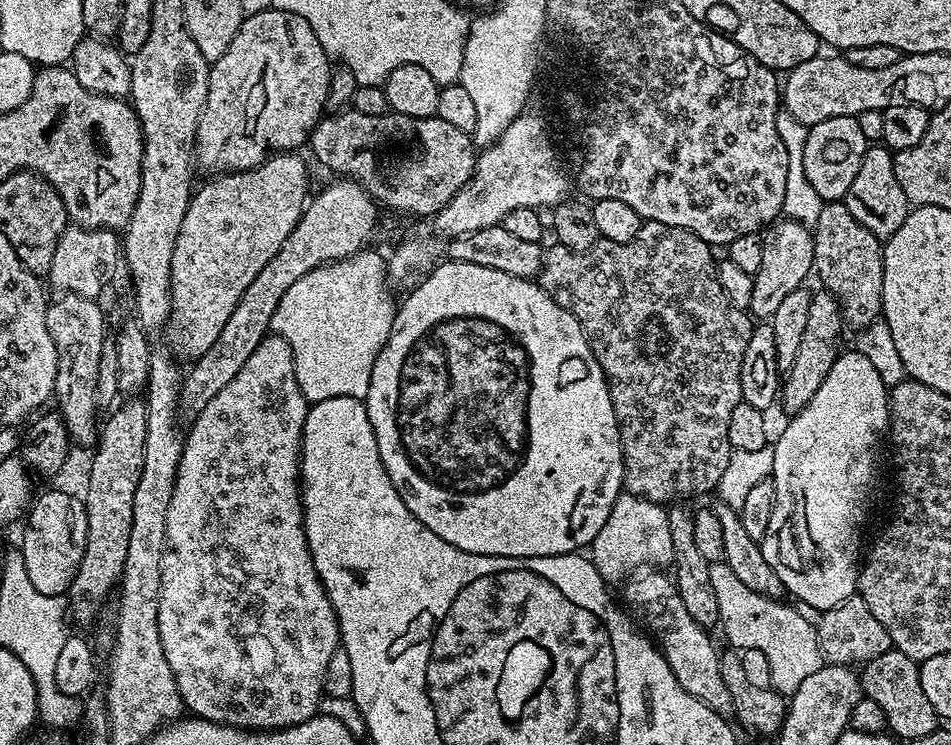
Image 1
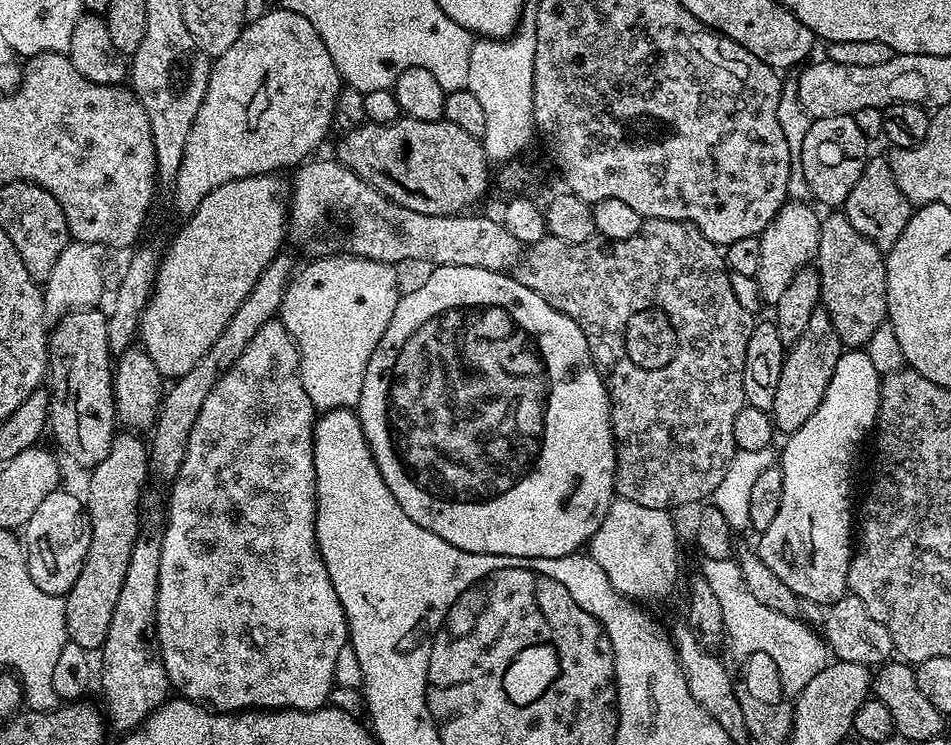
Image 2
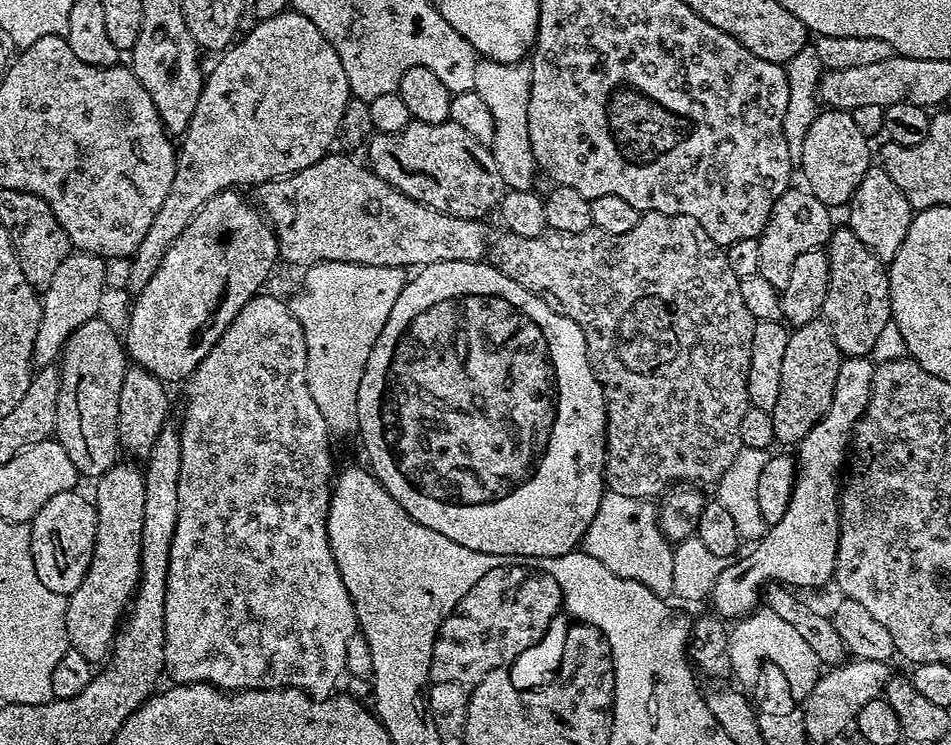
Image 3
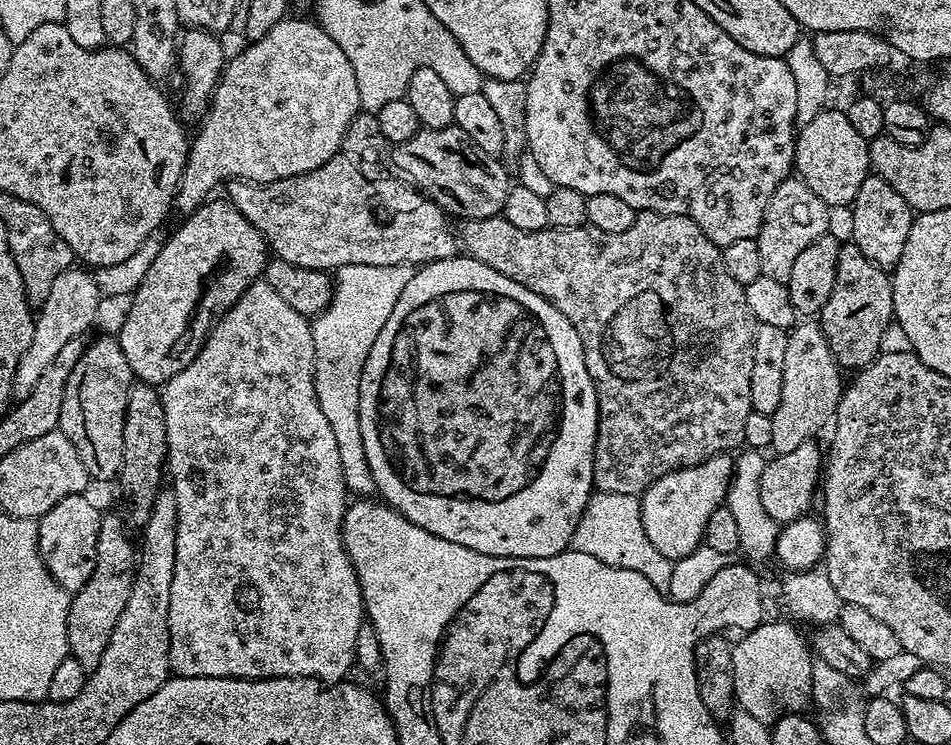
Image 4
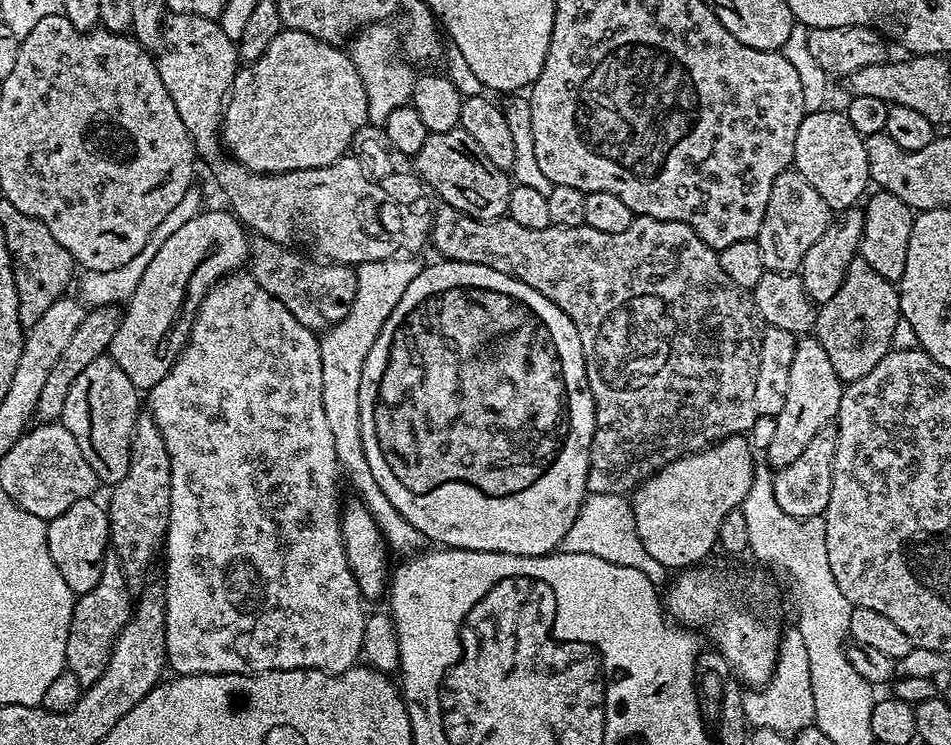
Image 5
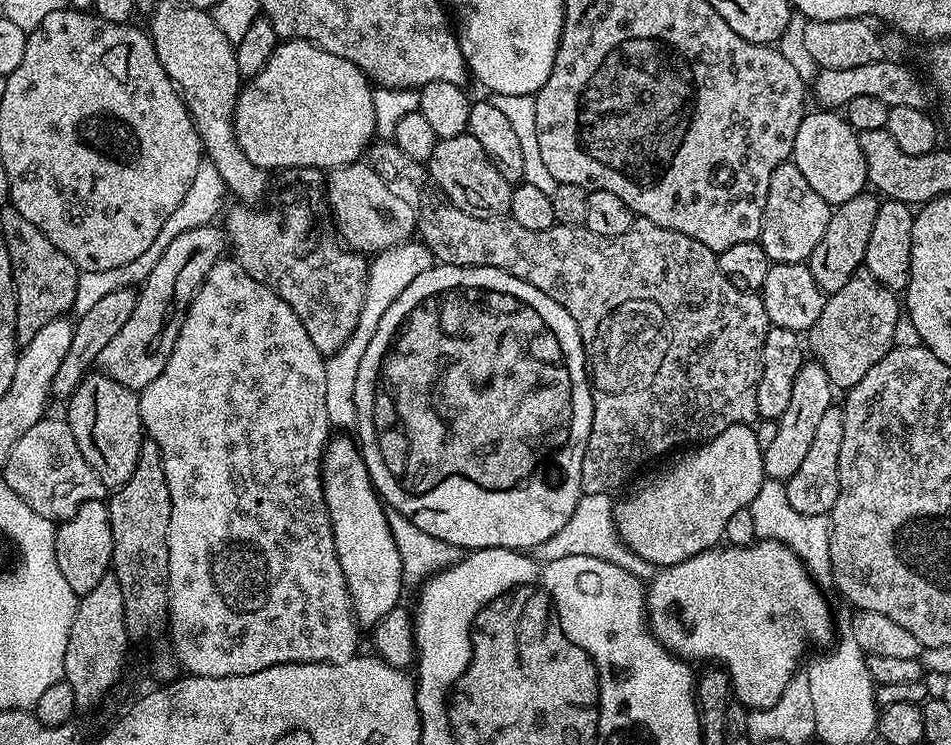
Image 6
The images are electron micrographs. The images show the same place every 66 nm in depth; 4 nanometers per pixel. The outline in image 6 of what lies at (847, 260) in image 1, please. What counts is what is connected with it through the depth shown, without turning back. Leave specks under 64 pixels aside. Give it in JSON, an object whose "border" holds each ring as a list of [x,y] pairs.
{"border":[[[867,270],[857,272],[856,275],[850,278],[850,282],[846,282],[846,286],[842,286],[842,290],[831,293],[831,295],[825,299],[822,314],[818,314],[818,322],[814,322],[814,326],[810,330],[810,337],[812,336],[812,348],[810,344],[810,352],[814,359],[826,370],[826,374],[830,378],[833,389],[840,390],[841,388],[841,390],[847,390],[854,387],[858,382],[862,382],[862,378],[877,362],[882,362],[882,358],[885,354],[894,347],[894,326],[901,315],[902,304],[898,299],[897,293],[892,292],[886,286],[882,286],[882,282],[878,282],[878,278],[874,278]]]}

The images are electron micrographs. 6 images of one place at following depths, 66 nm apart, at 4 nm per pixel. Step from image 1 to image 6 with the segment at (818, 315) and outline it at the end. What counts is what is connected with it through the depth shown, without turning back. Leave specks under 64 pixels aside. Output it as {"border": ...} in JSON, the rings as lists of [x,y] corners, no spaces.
{"border":[[[814,358],[805,359],[798,370],[798,378],[794,378],[790,406],[786,406],[786,414],[782,414],[778,420],[778,435],[770,441],[770,446],[764,448],[764,474],[767,479],[787,482],[797,472],[798,466],[802,466],[821,418],[828,408],[833,407],[832,395],[834,389],[826,370]]]}

